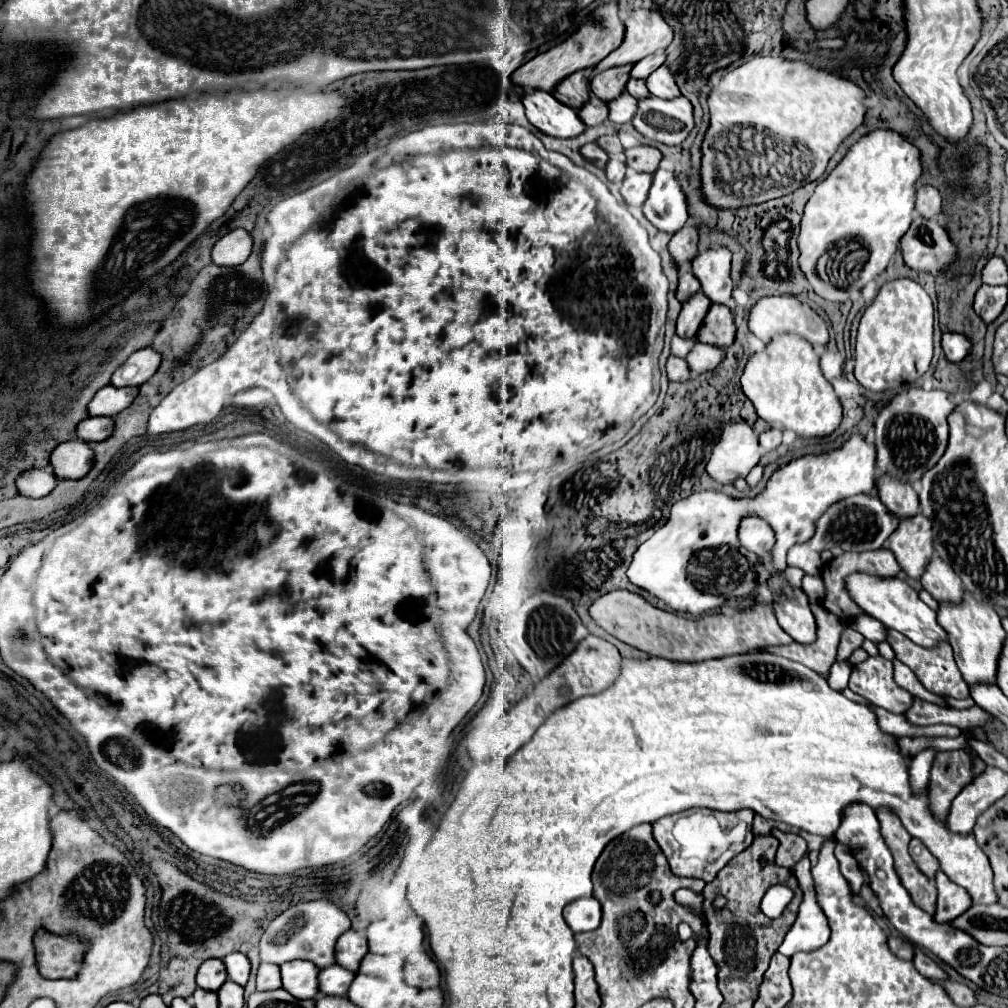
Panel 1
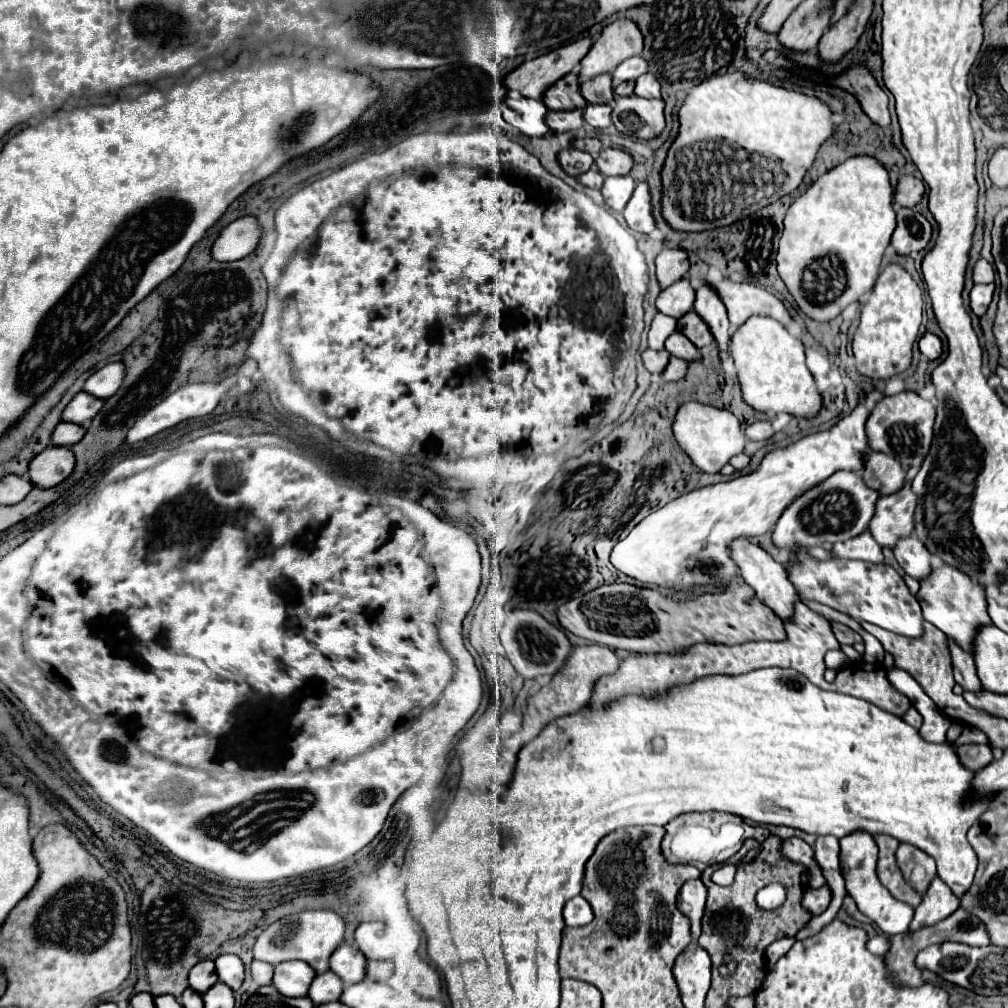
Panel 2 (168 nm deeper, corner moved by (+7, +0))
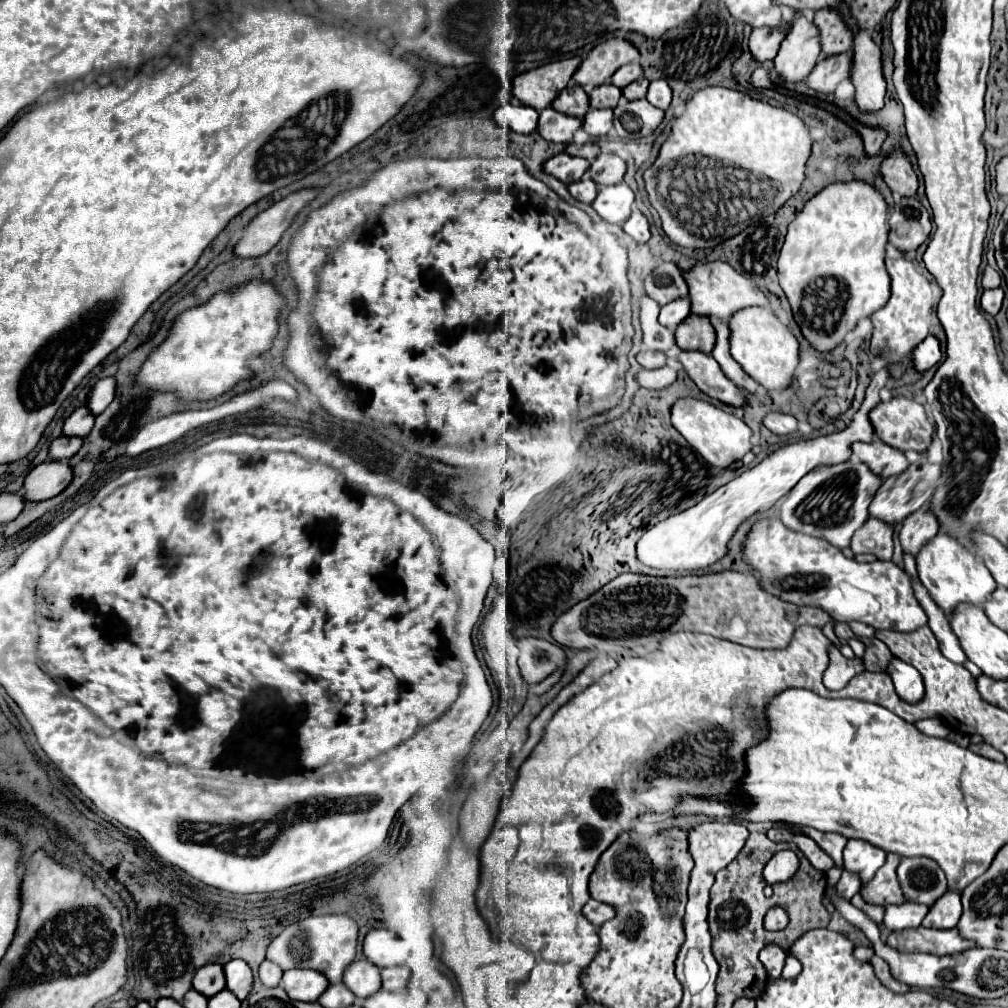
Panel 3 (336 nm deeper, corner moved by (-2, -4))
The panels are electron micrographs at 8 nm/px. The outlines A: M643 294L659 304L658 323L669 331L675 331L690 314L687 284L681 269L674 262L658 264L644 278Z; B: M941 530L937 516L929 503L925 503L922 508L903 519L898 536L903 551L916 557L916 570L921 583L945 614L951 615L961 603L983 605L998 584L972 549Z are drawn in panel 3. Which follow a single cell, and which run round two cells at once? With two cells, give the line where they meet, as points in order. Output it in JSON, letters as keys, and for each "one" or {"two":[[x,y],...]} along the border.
{"A":{"two":[[687,297],[680,297],[677,300],[669,301],[660,307]]},"B":{"two":[[941,531],[938,531],[915,554],[916,556]]}}

